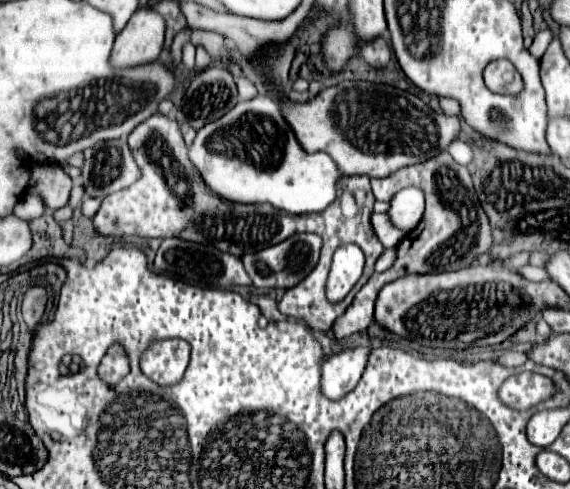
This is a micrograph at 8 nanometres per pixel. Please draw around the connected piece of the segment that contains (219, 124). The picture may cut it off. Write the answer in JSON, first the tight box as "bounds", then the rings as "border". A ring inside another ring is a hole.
{"bounds":[190,95,342,213],"border":[[[256,95],[254,99],[240,101],[230,113],[204,125],[194,143],[190,145],[190,161],[206,181],[206,185],[224,199],[236,203],[270,203],[288,213],[318,213],[336,199],[336,187],[342,173],[328,153],[306,153],[298,143],[290,123],[280,109],[280,103],[270,95]]]}

